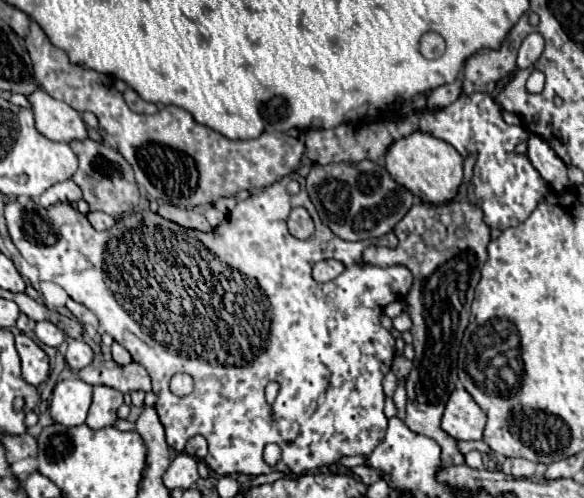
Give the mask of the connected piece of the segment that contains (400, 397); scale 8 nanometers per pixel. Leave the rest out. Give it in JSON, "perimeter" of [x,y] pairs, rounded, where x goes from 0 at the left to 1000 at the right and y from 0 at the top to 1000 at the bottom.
{"perimeter":[[[690,765],[683,769],[683,777],[680,777],[680,785],[676,785],[676,793],[673,793],[673,805],[676,805],[676,813],[680,813],[680,821],[683,821],[683,837],[688,843],[693,841],[693,805],[697,805],[697,793],[693,793],[693,781],[690,781]]]}

